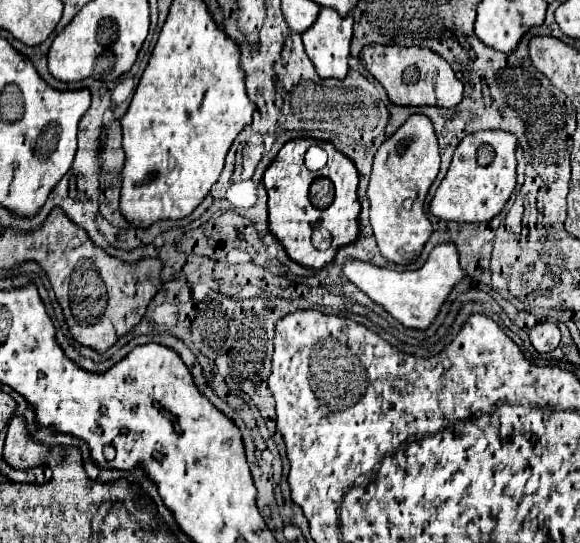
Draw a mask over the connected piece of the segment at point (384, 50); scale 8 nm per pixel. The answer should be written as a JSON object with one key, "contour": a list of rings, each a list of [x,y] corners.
{"contour":[[[369,46],[365,66],[375,80],[385,88],[389,100],[397,106],[443,106],[453,108],[463,98],[463,84],[451,66],[429,48],[401,46]]]}

